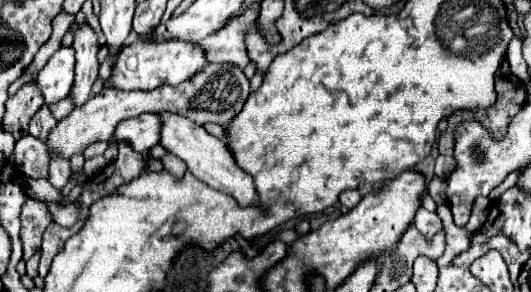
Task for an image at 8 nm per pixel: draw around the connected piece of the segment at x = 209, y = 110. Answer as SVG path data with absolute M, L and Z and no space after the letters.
M206 64L204 70L196 72L192 78L184 80L174 88L168 84L150 92L116 92L114 88L104 88L98 96L90 98L84 106L74 108L64 120L60 120L58 126L52 130L52 136L48 136L46 146L50 152L60 152L64 158L70 158L76 152L84 152L86 146L98 140L110 140L112 132L116 130L116 124L128 118L136 118L144 112L168 110L190 118L196 124L214 122L226 126L242 110L248 94L248 80L242 68L234 64Z

